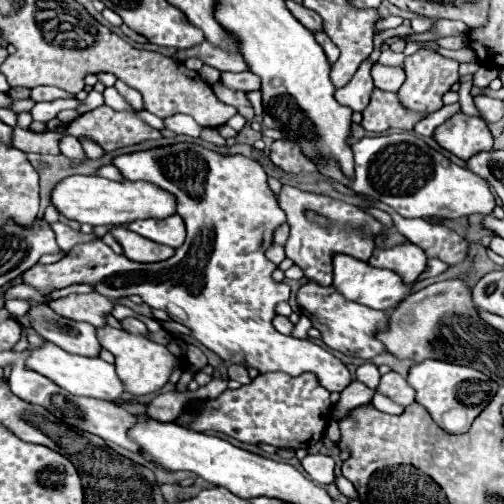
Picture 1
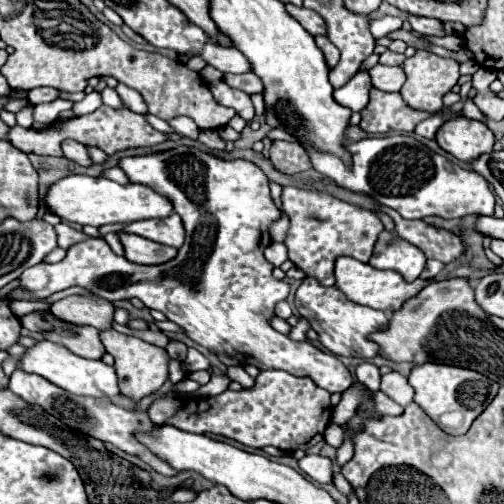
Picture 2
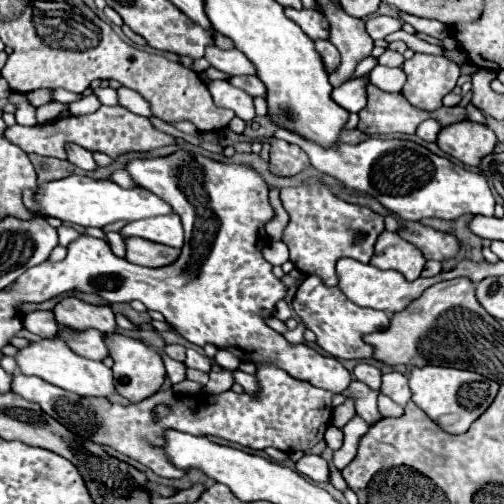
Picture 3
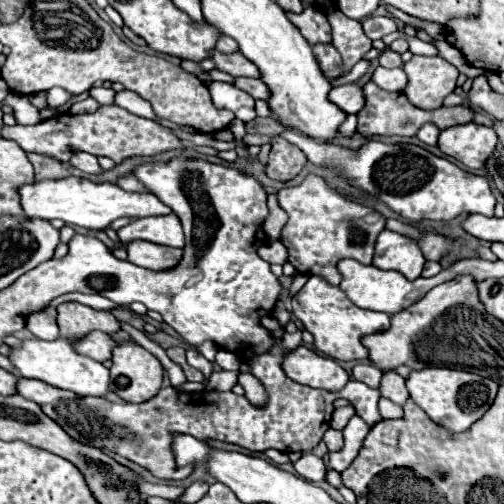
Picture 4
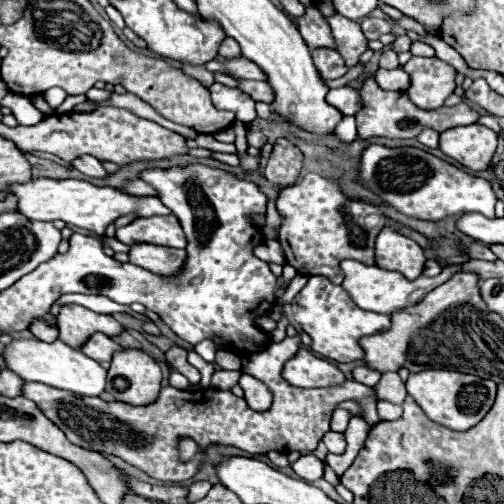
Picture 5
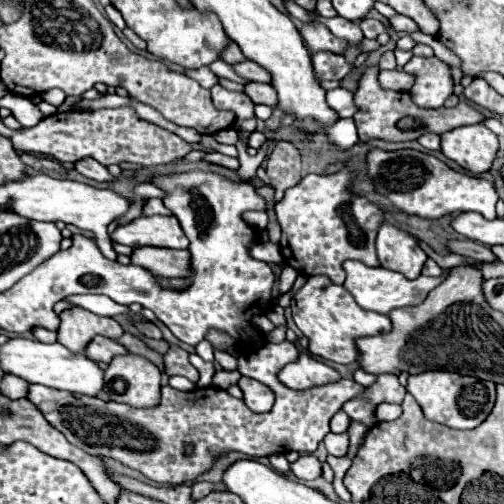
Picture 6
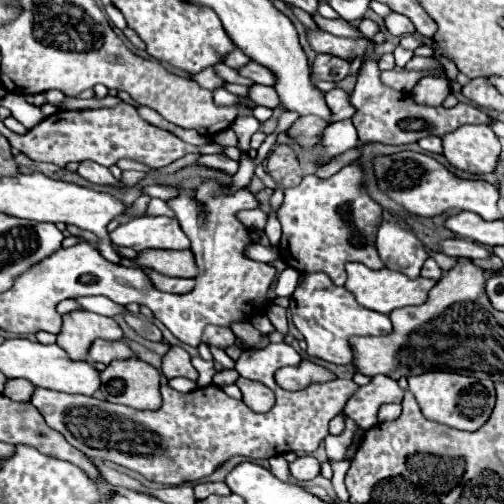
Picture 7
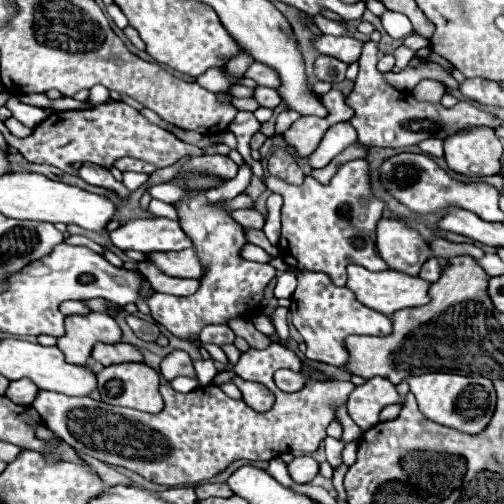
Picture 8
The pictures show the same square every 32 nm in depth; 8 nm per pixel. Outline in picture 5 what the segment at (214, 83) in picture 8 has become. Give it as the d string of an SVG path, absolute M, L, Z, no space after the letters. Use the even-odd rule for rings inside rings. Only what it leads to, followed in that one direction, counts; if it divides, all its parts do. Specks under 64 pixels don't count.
M183 64L182 70L188 76L194 76L200 84L204 84L206 88L214 82L214 76L212 76L212 72L208 72L204 66L196 66L190 64Z

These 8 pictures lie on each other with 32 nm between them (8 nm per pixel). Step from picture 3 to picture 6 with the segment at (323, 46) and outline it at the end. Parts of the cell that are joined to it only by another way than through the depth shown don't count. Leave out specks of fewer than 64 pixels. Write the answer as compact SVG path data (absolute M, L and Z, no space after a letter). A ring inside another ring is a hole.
M332 52L312 54L312 64L320 80L342 80L350 72L350 66L346 64L344 56L336 56Z

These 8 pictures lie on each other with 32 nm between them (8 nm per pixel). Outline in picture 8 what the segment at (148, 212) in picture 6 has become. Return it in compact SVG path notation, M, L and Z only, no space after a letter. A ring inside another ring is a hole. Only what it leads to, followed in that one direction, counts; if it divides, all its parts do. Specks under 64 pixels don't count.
M152 200L150 206L148 206L148 212L150 212L152 216L166 216L166 218L172 218L172 220L178 218L178 216L176 216L176 210L174 210L170 204L164 204L164 202L160 202L160 200Z

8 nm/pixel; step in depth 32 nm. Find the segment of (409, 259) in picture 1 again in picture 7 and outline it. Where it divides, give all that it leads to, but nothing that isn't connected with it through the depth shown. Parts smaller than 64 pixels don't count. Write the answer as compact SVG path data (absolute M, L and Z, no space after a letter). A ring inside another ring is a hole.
M396 222L380 224L376 248L386 268L402 272L408 278L418 278L420 268L428 258L422 242L412 232L400 228Z

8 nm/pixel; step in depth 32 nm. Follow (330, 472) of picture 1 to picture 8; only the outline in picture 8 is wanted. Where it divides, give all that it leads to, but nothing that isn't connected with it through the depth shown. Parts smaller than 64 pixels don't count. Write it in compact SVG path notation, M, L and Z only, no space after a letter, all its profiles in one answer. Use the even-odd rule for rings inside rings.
M298 456L288 464L288 472L296 484L306 484L318 474L318 462L312 456Z

